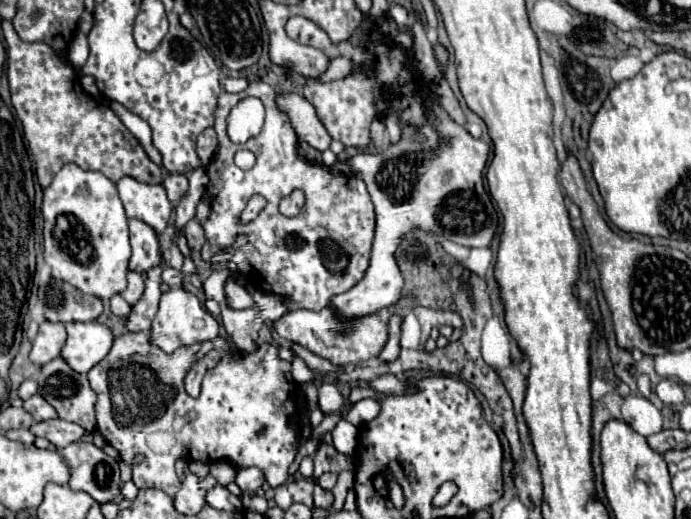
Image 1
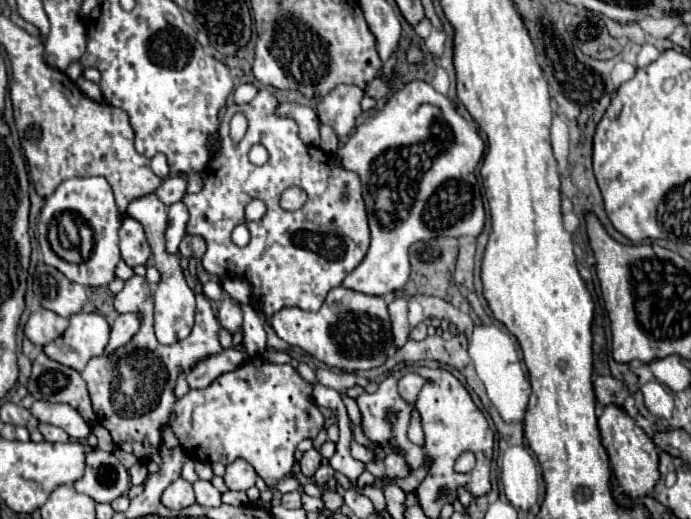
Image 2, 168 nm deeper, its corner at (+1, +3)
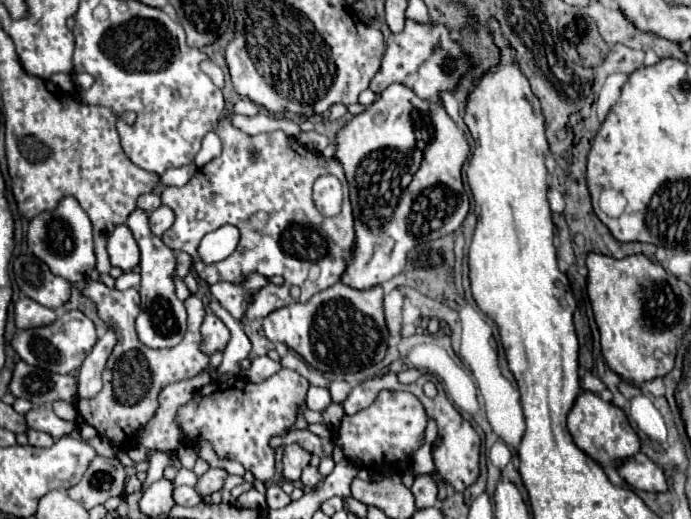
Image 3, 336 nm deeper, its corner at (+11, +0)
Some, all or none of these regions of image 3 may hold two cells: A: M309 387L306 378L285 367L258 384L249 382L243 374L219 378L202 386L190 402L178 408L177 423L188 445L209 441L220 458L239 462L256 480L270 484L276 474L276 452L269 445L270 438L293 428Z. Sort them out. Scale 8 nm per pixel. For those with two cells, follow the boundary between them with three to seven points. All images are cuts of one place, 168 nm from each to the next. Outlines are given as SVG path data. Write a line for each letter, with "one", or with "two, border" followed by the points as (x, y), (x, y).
A: one

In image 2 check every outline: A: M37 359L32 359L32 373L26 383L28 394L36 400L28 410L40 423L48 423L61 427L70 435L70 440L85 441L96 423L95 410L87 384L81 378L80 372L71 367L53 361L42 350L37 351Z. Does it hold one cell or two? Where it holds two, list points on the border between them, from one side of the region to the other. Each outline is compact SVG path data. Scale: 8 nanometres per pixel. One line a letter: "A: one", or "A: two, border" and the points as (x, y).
A: two, border (36, 400), (44, 399), (68, 403), (91, 426)

